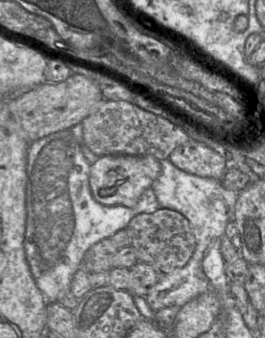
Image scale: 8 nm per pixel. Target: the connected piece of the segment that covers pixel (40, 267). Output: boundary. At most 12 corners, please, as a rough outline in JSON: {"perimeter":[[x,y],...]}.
{"perimeter":[[70,130],[30,142],[24,250],[48,302],[93,245],[161,208],[92,196]]}

